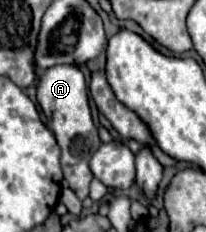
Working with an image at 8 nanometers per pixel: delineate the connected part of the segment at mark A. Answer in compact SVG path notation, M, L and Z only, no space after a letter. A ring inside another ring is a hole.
M75 65L49 67L39 77L37 103L41 105L41 109L47 117L47 127L55 133L57 143L61 147L61 167L63 167L63 175L69 183L69 189L83 201L85 197L89 197L89 183L93 179L89 161L91 161L93 153L99 149L101 141L97 135L97 127L91 119L87 83L85 83L85 77L79 71L79 67L75 67Z

